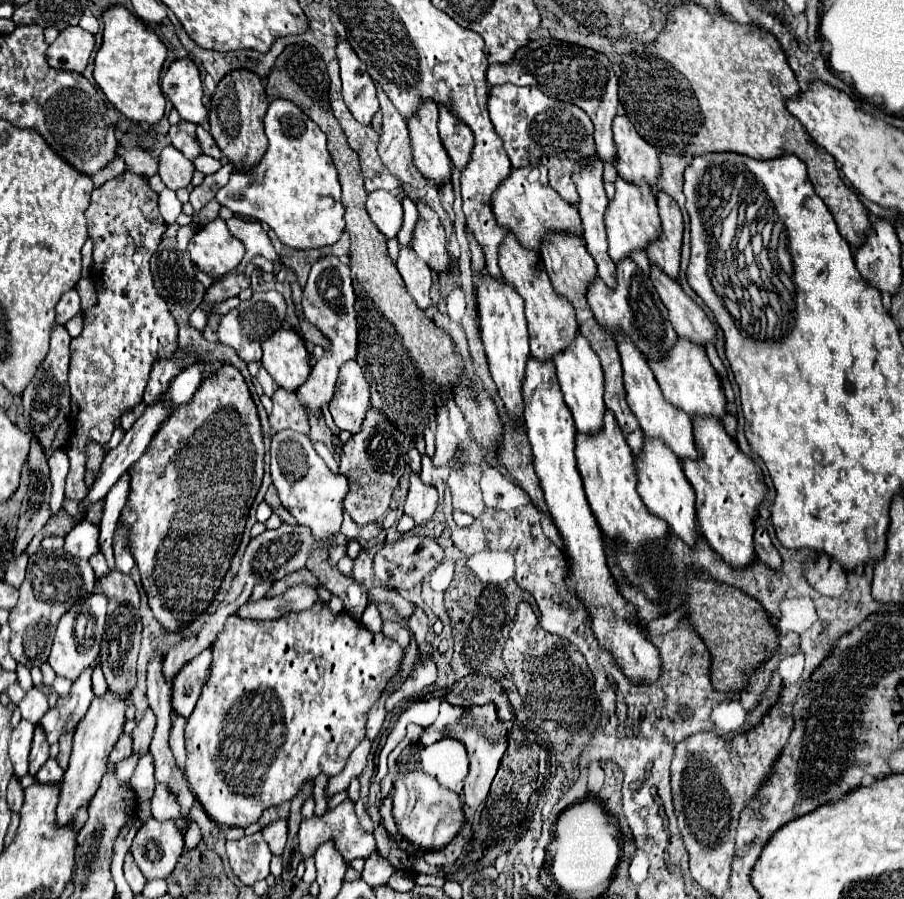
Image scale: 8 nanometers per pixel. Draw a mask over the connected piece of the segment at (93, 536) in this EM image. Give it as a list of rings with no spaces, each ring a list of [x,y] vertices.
[[[81,521],[65,537],[65,547],[63,549],[69,555],[89,559],[93,553],[99,551],[97,539],[99,539],[99,527],[93,525],[91,521]]]

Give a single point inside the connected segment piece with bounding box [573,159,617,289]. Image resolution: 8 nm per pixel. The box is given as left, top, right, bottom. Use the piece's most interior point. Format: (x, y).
(593, 206)

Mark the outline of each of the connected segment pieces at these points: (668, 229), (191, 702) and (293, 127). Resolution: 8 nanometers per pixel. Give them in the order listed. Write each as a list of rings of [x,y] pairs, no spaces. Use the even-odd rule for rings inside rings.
[[[657,195],[659,217],[663,223],[663,235],[651,243],[647,249],[647,257],[653,265],[657,265],[665,275],[673,281],[679,281],[679,265],[681,265],[681,245],[683,245],[683,215],[677,203],[665,195]]]
[[[207,647],[199,657],[195,657],[191,663],[179,671],[173,683],[173,711],[177,715],[189,717],[197,705],[197,699],[203,691],[203,683],[211,675],[211,665],[213,665],[213,649]]]
[[[275,99],[271,101],[265,115],[265,135],[269,139],[269,147],[263,159],[249,171],[233,171],[229,183],[219,189],[217,201],[237,215],[267,223],[287,247],[315,249],[337,243],[343,233],[345,221],[341,205],[341,185],[337,181],[337,169],[325,147],[325,133],[295,103],[287,99]]]

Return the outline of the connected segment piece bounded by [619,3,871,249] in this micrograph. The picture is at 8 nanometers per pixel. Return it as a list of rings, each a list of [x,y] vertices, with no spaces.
[[[695,3],[671,9],[667,13],[667,27],[659,39],[653,45],[639,49],[641,53],[633,57],[635,61],[631,61],[635,65],[621,67],[619,99],[625,115],[635,125],[637,133],[661,153],[689,159],[705,153],[739,153],[759,161],[777,159],[787,153],[797,155],[807,165],[809,181],[813,183],[815,191],[833,213],[839,233],[849,241],[851,247],[859,249],[871,233],[869,213],[859,201],[857,193],[839,177],[835,159],[817,147],[803,125],[787,111],[787,101],[799,99],[801,87],[785,53],[771,51],[773,45],[779,45],[779,41],[769,31],[761,27],[739,25],[729,21],[723,13],[711,15]]]

